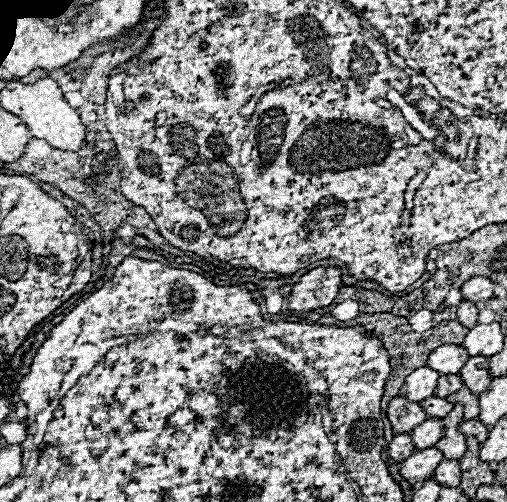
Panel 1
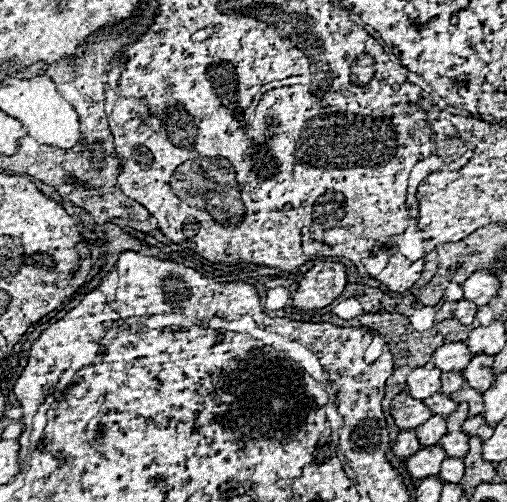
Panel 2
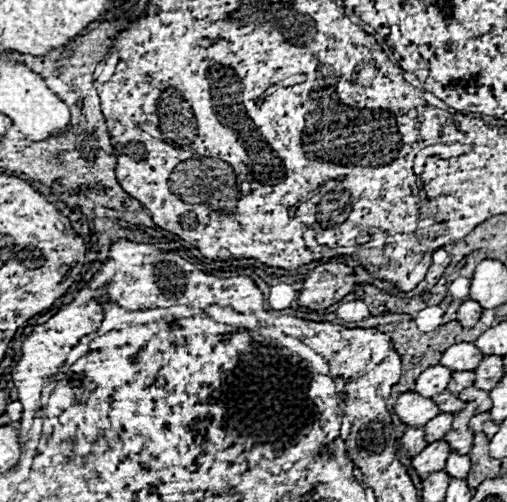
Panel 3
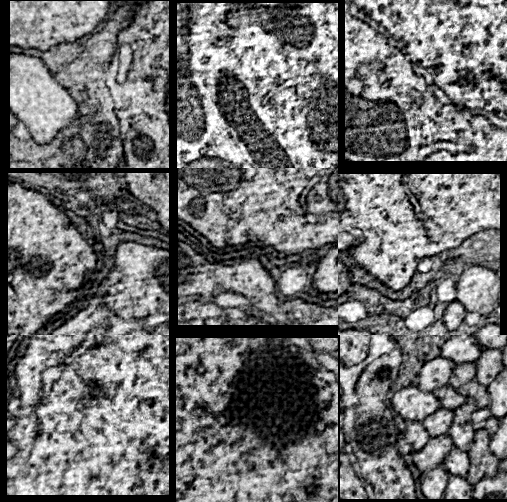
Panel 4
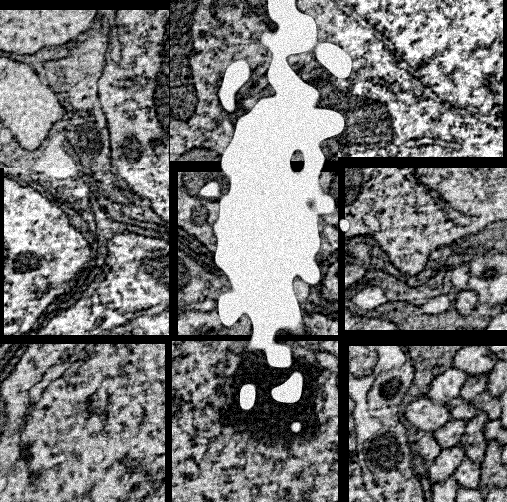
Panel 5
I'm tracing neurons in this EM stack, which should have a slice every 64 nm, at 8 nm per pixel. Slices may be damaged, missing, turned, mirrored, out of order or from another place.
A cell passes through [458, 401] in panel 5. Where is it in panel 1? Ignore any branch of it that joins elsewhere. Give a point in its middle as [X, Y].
[438, 407]

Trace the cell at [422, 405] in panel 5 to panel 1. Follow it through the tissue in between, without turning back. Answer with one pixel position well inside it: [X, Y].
[404, 416]

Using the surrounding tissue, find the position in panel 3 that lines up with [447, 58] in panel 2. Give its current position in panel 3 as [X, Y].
[441, 60]

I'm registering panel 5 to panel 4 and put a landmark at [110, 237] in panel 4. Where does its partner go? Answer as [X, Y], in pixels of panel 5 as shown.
[106, 233]

